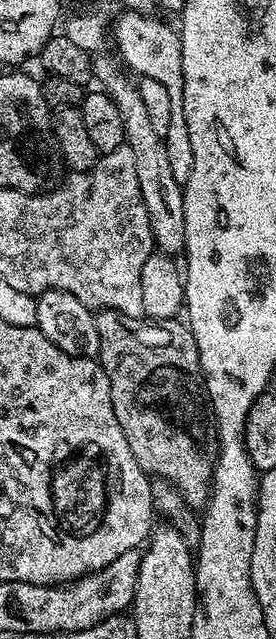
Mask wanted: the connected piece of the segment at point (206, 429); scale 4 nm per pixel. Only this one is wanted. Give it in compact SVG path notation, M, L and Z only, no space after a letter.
M99 310L94 315L96 332L100 336L97 361L110 377L112 408L136 464L147 476L166 478L180 491L193 508L205 507L210 498L210 483L214 480L214 459L218 457L218 436L208 405L206 387L202 380L200 352L185 321L173 318L147 320L129 318L115 310Z

